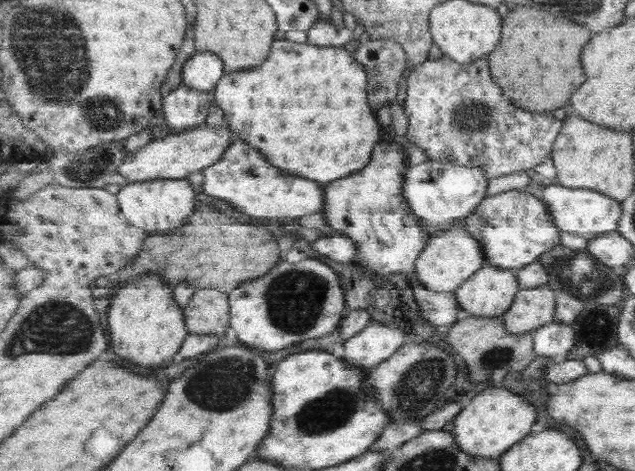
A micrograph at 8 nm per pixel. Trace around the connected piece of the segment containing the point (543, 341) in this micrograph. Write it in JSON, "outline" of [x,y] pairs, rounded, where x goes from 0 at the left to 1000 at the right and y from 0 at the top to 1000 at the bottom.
{"outline":[[[869,684],[841,703],[841,739],[846,756],[887,756],[902,739],[901,690]]]}

